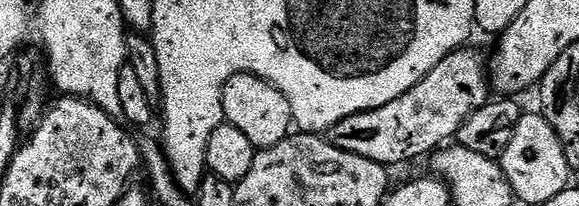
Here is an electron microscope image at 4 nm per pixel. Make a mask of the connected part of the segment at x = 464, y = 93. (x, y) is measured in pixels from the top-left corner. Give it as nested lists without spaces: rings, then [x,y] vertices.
[[[461,47],[446,55],[430,75],[426,75],[406,95],[398,95],[394,103],[386,103],[386,107],[378,107],[370,111],[362,111],[358,115],[350,115],[342,119],[335,127],[328,130],[328,142],[342,151],[350,151],[354,155],[362,155],[362,159],[370,159],[385,167],[400,165],[403,161],[412,161],[415,157],[427,158],[437,149],[447,146],[455,138],[456,133],[466,123],[466,119],[478,107],[490,100],[490,65],[476,49]]]

